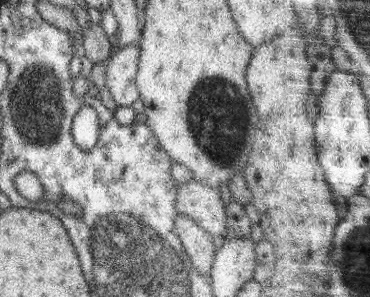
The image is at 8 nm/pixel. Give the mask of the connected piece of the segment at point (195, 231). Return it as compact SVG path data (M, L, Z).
M182 213L174 221L174 229L198 273L210 274L216 255L214 236Z

